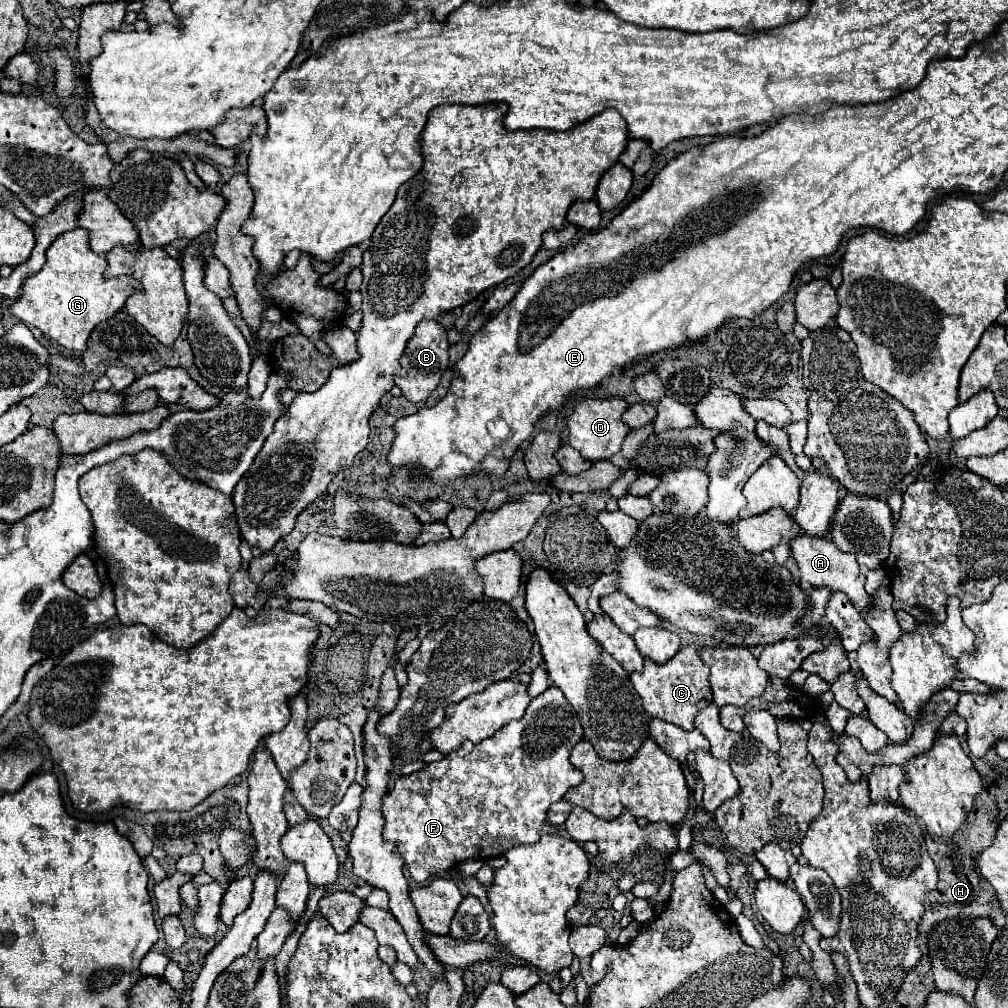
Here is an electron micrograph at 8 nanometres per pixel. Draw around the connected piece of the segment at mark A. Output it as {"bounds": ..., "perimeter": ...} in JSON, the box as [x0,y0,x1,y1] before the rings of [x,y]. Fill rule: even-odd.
{"bounds":[790,536,872,612],"perimeter":[[[810,536],[794,538],[792,544],[790,544],[790,550],[792,550],[792,558],[798,562],[802,582],[808,582],[814,588],[824,586],[832,594],[834,592],[844,592],[860,612],[868,610],[868,606],[872,604],[872,596],[864,590],[866,574],[860,570],[858,562],[856,562],[856,556],[840,552],[828,538],[810,538]]]}

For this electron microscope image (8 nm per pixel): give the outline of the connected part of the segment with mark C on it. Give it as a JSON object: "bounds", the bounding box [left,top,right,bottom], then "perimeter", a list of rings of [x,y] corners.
{"bounds":[630,648,712,730],"perimeter":[[[680,648],[676,656],[666,664],[654,664],[648,658],[644,658],[644,670],[632,672],[630,680],[636,688],[638,696],[642,698],[642,706],[650,718],[660,718],[664,722],[676,724],[682,730],[694,728],[696,714],[712,704],[712,690],[708,682],[708,666],[702,662],[700,654],[692,648]]]}

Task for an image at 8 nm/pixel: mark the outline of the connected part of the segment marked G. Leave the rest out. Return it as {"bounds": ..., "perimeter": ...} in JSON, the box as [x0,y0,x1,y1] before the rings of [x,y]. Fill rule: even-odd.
{"bounds":[10,228,138,350],"perimeter":[[[84,228],[68,230],[68,232],[60,234],[52,242],[52,246],[46,250],[46,264],[42,266],[42,270],[24,280],[22,294],[10,306],[10,312],[16,318],[20,318],[24,324],[36,326],[48,338],[56,340],[64,348],[68,348],[68,350],[86,350],[86,340],[88,340],[90,332],[94,330],[94,326],[98,326],[102,320],[112,318],[112,314],[116,314],[124,306],[124,302],[130,296],[130,292],[138,286],[130,276],[120,276],[120,278],[106,280],[102,276],[104,268],[106,268],[106,258],[104,258],[104,254],[94,254],[90,250],[88,232]]]}

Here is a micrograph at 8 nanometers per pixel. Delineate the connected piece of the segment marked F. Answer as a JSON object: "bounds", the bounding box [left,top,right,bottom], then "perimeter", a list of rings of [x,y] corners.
{"bounds":[382,686,582,884],"perimeter":[[[550,686],[530,702],[522,720],[508,722],[504,730],[498,730],[492,738],[478,744],[464,742],[460,750],[446,754],[444,760],[432,762],[420,772],[400,776],[382,800],[382,814],[386,820],[384,840],[396,844],[404,868],[422,884],[458,866],[462,860],[498,858],[518,844],[538,842],[544,834],[558,836],[560,826],[548,822],[548,808],[562,800],[570,786],[582,782],[580,770],[570,762],[570,750],[582,740],[582,734],[576,710],[556,686]]]}

